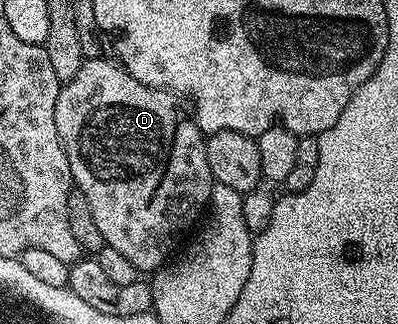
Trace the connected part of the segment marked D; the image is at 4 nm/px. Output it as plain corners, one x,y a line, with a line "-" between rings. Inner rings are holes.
101,56
85,60
82,68
78,68
78,76
74,76
70,81
61,85
58,100
54,104
54,124
58,124
58,136
64,145
66,160
70,164
75,189
80,190
82,196
86,196
86,201
90,203
90,213
94,216
98,229
102,231
104,245
114,248
121,256
126,256
126,260
130,260
134,264
137,272
144,272
144,270
155,272
173,257
172,249
179,244
180,237
199,218
201,221
210,200
214,179
210,172
210,164
206,160
206,135
197,128
195,117
189,111
187,114
176,103
179,101
177,95
173,94
172,91
159,90
153,86
142,84
142,80
134,80
134,76
130,76
130,72
124,69
119,61
109,58

